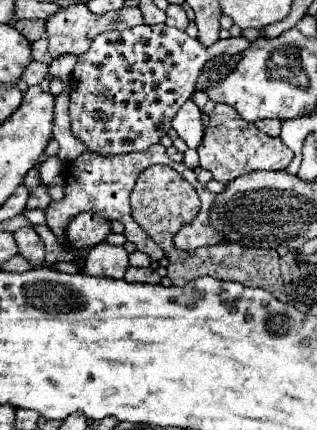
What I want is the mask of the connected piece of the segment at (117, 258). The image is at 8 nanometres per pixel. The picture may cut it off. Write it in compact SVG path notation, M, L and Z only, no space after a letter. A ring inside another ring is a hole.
M102 242L88 250L84 272L90 276L106 276L106 278L124 278L128 268L128 252L124 246L112 246Z

